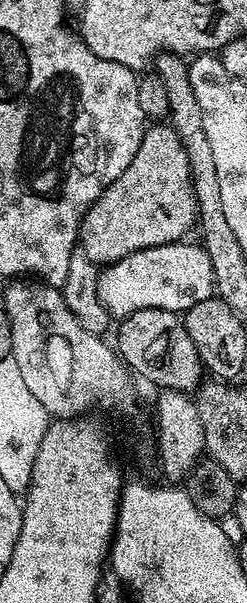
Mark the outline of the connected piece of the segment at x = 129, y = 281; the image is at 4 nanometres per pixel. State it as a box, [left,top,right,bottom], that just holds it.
[97,243,214,320]

